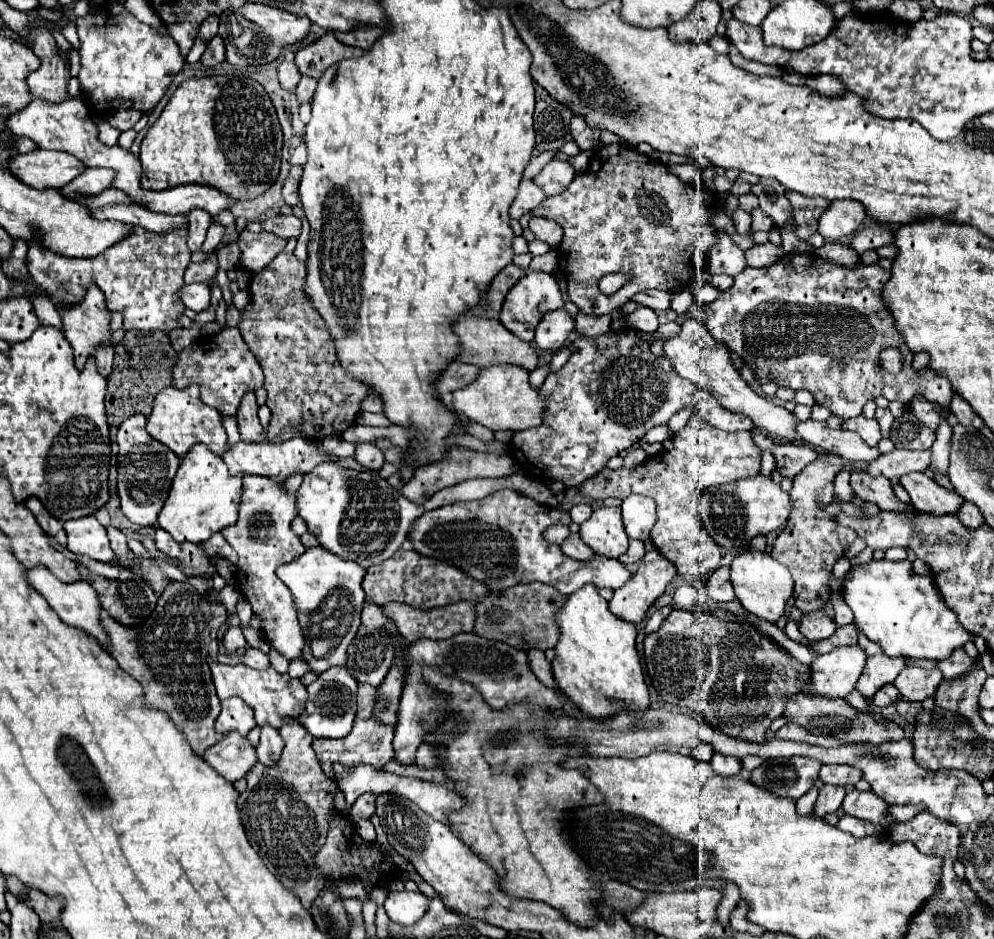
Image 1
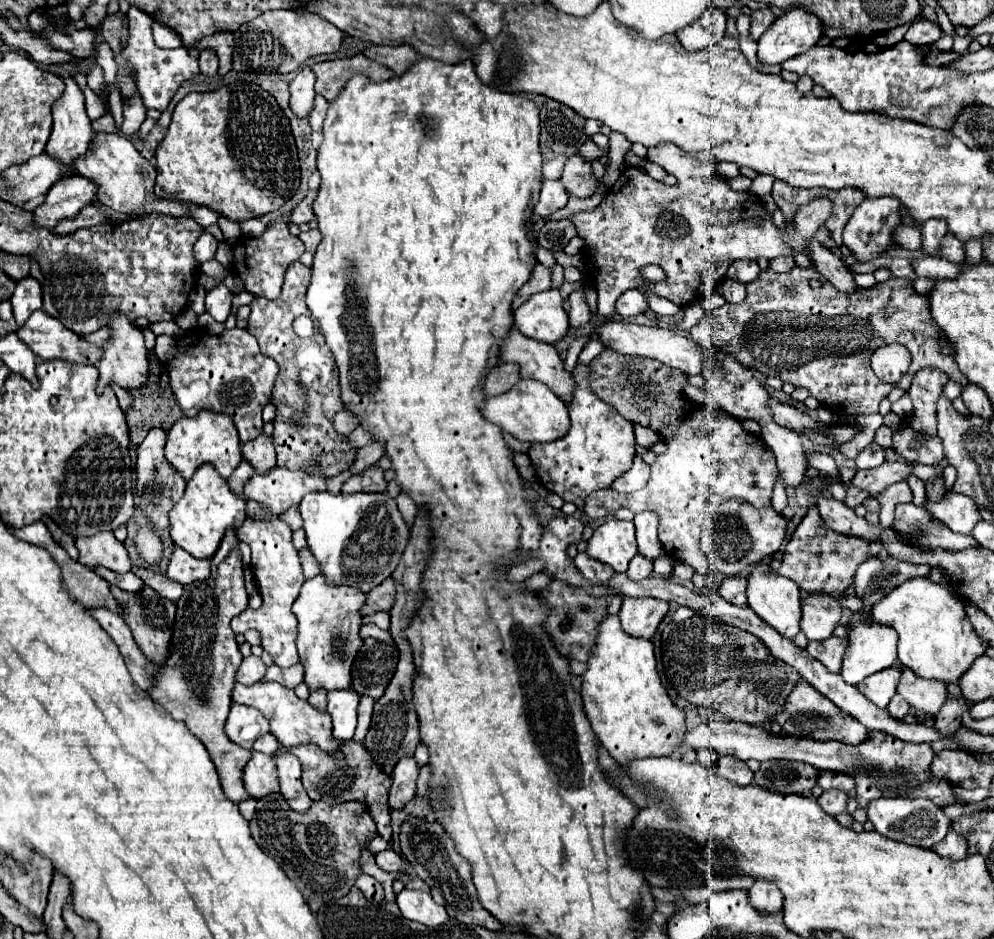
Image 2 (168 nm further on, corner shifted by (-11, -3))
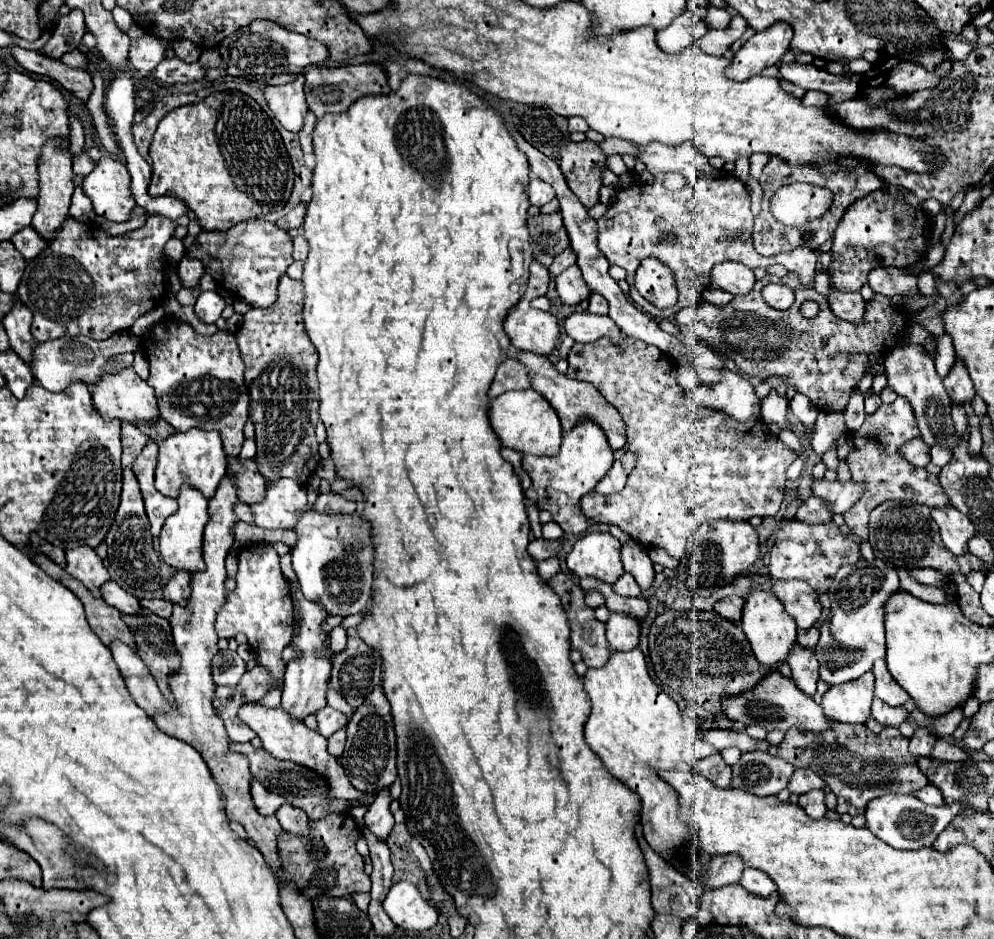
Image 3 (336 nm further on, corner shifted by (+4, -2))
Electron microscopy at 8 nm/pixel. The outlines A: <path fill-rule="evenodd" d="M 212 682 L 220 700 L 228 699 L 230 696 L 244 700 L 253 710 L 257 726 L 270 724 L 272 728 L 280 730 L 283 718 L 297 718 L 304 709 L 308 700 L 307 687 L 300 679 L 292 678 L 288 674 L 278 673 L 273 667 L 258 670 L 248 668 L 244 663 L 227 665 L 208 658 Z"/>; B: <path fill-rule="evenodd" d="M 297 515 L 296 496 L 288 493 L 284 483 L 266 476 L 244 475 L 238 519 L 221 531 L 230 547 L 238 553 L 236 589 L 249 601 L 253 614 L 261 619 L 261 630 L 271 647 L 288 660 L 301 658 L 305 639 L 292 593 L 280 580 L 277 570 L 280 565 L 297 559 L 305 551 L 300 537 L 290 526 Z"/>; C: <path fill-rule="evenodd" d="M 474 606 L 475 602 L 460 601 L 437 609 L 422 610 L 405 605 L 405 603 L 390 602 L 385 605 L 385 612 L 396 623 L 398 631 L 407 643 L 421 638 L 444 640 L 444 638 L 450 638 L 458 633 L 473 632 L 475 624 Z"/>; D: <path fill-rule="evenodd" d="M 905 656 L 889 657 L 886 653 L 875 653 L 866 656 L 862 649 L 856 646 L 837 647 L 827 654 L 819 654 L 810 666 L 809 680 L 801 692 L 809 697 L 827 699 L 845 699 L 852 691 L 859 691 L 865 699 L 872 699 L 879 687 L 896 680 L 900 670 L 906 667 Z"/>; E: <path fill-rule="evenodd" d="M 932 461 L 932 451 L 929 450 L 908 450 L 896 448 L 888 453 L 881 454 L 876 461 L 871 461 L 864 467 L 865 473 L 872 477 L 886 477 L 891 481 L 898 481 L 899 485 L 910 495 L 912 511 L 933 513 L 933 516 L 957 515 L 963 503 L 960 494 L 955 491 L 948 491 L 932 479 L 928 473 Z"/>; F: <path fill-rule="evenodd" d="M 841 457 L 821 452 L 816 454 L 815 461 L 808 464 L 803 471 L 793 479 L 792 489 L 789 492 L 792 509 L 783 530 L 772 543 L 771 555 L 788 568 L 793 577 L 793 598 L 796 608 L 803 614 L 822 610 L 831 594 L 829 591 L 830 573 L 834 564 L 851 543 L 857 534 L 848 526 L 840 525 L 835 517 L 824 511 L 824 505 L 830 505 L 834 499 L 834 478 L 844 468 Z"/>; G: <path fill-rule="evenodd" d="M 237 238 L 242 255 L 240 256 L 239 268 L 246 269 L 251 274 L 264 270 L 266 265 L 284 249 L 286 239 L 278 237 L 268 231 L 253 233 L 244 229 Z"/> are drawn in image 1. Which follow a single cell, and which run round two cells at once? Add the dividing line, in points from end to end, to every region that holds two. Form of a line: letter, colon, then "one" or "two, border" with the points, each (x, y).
A: one
B: one
C: one
D: two, border (867, 656), (861, 675), (855, 683), (855, 689)
E: two, border (927, 472), (907, 472), (897, 480)
F: one
G: one

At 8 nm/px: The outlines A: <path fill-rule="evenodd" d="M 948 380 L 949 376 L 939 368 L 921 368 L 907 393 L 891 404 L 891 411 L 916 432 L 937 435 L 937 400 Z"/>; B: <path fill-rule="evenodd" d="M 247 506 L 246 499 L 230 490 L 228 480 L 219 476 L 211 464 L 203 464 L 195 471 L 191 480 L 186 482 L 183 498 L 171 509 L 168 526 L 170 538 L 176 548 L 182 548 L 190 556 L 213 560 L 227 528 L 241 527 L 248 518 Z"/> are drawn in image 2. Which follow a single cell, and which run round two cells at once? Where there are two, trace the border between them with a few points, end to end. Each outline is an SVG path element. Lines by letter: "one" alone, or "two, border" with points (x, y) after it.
A: two, border (906, 393), (911, 401), (912, 408), (911, 415), (904, 423)
B: one

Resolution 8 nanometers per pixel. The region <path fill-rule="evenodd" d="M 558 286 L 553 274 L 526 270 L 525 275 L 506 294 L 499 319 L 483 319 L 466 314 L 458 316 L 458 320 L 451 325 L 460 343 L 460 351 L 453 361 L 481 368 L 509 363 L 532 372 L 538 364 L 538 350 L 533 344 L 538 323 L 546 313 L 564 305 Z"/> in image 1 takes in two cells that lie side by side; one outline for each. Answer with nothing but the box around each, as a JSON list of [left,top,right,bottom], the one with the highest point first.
[[499,270,564,343],[451,314,538,372]]

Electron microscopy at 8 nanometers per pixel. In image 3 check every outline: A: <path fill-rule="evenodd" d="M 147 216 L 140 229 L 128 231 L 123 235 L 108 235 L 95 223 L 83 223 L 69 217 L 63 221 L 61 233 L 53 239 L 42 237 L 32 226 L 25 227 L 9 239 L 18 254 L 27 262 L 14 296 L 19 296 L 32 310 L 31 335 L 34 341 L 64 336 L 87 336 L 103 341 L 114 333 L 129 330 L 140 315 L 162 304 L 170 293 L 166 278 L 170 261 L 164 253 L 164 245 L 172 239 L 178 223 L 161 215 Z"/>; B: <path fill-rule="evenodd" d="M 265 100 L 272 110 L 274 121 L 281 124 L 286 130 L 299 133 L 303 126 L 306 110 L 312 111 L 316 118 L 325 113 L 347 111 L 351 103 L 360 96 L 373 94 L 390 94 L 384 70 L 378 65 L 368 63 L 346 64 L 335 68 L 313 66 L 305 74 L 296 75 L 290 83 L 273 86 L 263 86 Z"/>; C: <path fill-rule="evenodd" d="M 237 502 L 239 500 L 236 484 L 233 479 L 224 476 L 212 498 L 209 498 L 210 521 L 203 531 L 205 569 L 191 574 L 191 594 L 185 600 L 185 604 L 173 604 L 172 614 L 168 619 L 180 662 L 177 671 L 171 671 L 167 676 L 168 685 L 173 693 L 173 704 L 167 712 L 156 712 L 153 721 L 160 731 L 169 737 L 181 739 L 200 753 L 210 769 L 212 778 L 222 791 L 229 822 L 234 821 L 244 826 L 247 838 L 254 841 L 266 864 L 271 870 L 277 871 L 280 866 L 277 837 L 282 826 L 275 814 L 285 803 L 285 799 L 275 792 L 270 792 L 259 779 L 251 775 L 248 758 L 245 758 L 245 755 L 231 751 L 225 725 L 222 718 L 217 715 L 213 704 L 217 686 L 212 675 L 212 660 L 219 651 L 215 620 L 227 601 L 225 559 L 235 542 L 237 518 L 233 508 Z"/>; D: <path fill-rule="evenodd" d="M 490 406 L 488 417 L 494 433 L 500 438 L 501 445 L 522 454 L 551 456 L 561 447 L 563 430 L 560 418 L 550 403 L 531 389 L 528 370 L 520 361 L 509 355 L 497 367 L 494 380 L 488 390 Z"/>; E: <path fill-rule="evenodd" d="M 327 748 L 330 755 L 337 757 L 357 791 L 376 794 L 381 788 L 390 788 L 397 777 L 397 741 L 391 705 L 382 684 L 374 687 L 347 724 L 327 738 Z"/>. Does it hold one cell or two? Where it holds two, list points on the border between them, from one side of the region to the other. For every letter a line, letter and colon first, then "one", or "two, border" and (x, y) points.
A: two, border (52, 239), (44, 249), (27, 262)
B: two, border (303, 74), (302, 89), (309, 109)
C: two, border (253, 776), (248, 781), (252, 804), (262, 814), (274, 816)
D: two, border (530, 388), (510, 389), (490, 400)
E: two, border (347, 724), (344, 747), (338, 759)

